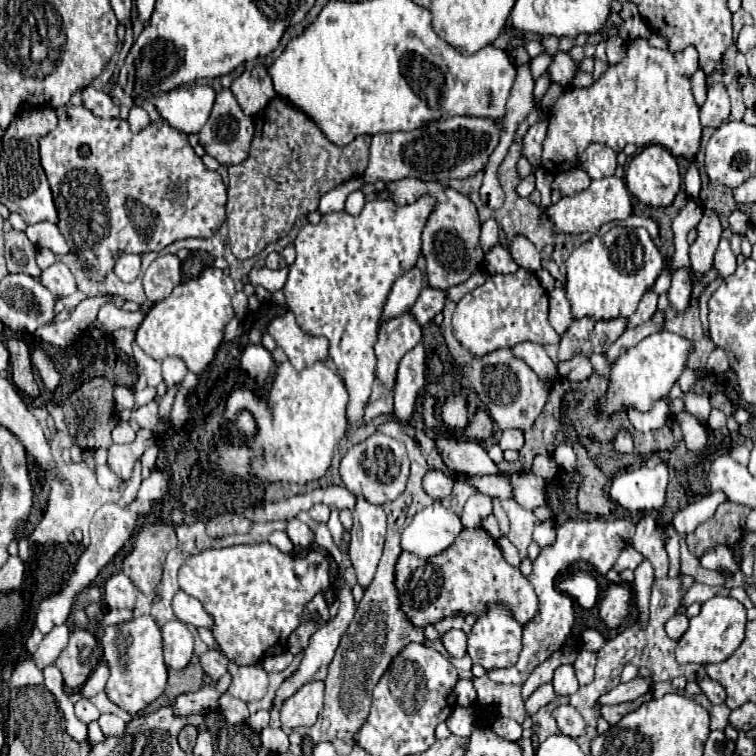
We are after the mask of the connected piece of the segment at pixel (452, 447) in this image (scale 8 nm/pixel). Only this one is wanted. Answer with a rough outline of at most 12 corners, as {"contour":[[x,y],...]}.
{"contour":[[441,438],[443,462],[459,474],[497,474],[477,442]]}

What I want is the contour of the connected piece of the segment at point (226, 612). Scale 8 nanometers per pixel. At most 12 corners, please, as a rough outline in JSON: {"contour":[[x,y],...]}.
{"contour":[[269,542],[185,558],[179,588],[237,666],[287,652],[329,588],[321,552]]}

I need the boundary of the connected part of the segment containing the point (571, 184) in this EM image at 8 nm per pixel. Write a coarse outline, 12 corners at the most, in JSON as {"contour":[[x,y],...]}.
{"contour":[[585,170],[557,174],[553,188],[571,196],[591,182]]}

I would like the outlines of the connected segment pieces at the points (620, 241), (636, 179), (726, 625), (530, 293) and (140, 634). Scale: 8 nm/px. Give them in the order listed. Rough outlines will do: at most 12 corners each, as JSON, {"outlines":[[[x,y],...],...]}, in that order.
{"outlines":[[[615,226],[573,250],[575,318],[631,316],[663,272],[645,228]],[[651,144],[625,172],[645,206],[669,206],[681,186],[673,154]],[[715,596],[689,620],[677,662],[723,662],[743,642],[745,606]],[[533,272],[491,274],[457,302],[473,356],[559,342]],[[151,616],[109,626],[105,692],[135,716],[163,694],[167,666]]]}

